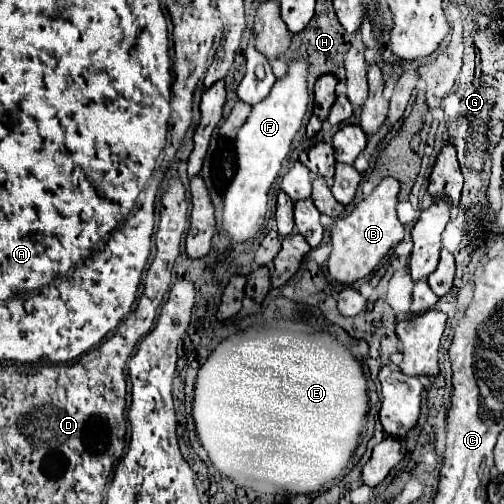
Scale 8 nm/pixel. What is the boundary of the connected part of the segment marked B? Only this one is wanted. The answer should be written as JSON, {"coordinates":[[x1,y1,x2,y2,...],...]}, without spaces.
{"coordinates":[[385,177,371,195,367,195,361,203,353,207,353,211,345,217,339,217,331,229,331,255,327,261,327,271,333,281,351,285,363,277,367,277,379,261,389,253,391,247,395,247,405,231,403,225,397,219,395,205,399,195,399,181]]}

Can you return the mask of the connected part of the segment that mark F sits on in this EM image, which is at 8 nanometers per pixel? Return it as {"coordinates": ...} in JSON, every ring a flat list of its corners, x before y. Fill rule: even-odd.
{"coordinates":[[297,55,291,59,283,79,275,81,271,93,253,107,245,125,239,129,235,139,237,151,237,175,231,181,225,201,223,201,223,229,233,237,233,241,245,241,253,237,261,225,267,211,267,193,281,169,283,159,291,149,291,141,301,127,307,109,307,77,309,59]]}

